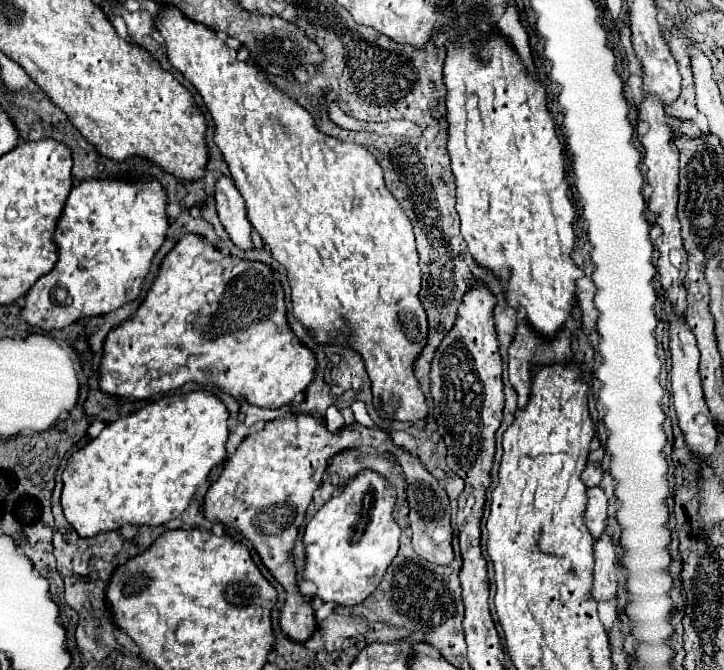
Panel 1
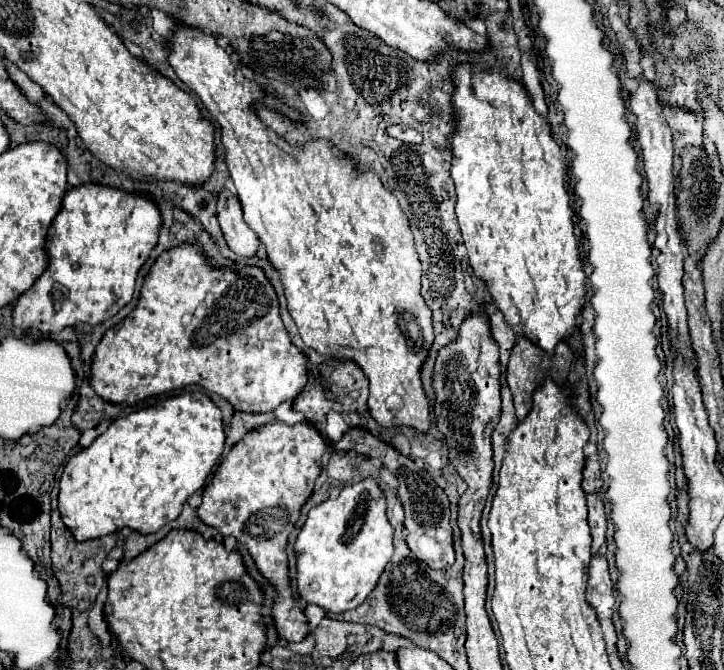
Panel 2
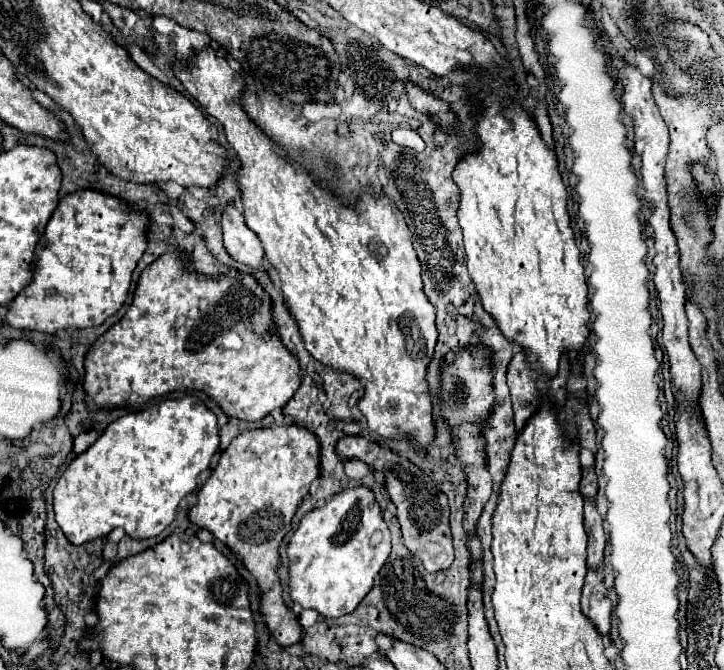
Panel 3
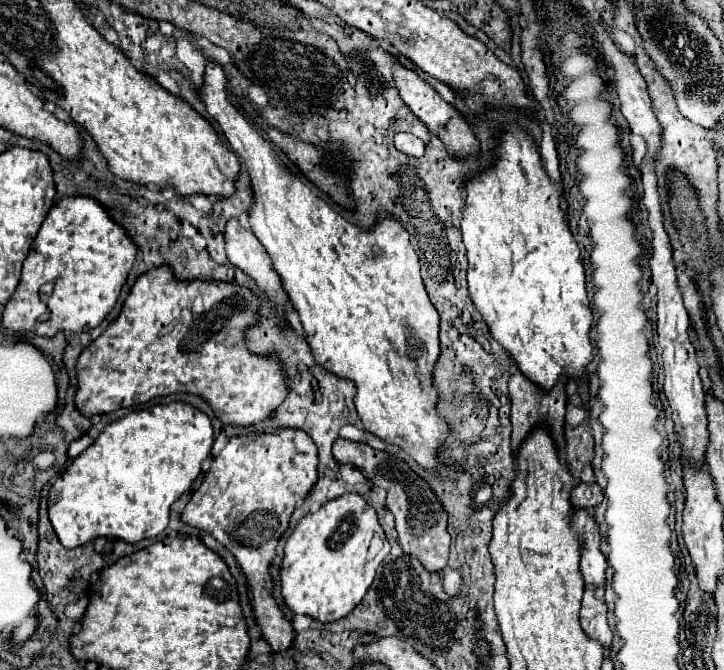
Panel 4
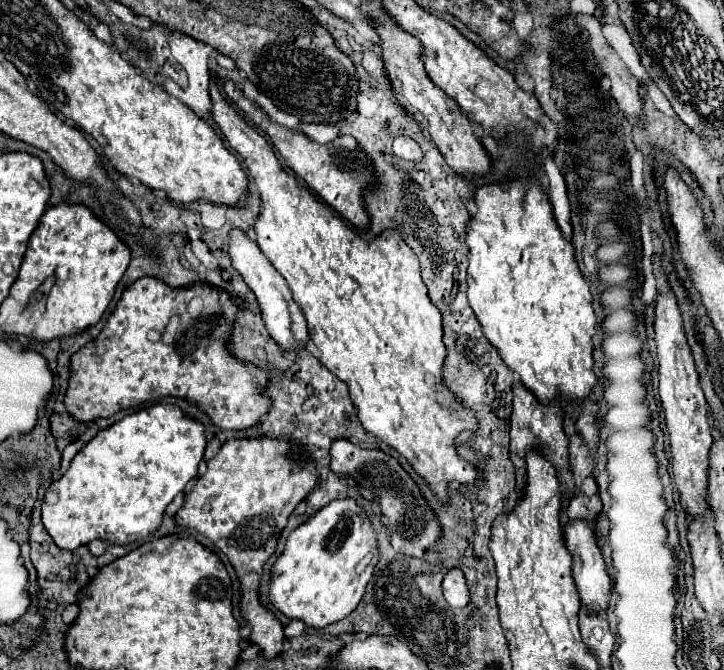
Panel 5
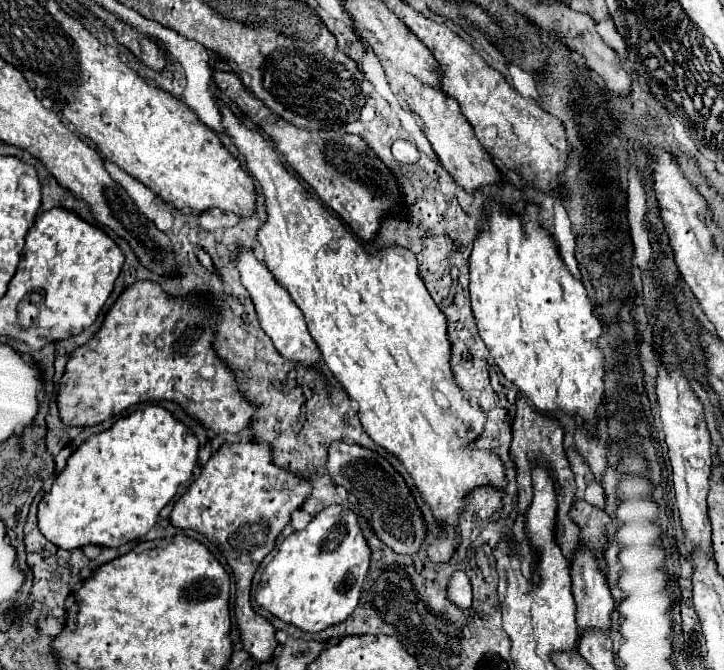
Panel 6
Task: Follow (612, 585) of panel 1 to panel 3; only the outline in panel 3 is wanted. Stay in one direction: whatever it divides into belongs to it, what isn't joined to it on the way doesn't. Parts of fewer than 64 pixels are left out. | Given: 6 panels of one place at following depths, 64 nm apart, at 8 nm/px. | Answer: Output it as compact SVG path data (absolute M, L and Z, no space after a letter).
M588 570L584 592L582 592L582 608L584 608L584 614L590 616L590 620L594 620L596 628L602 634L610 632L612 600L608 598L604 576L598 570Z

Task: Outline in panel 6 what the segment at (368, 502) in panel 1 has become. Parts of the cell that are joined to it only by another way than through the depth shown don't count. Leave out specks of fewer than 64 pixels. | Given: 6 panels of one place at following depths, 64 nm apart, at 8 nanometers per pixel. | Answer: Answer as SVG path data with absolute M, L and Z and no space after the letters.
M332 504L332 506L324 508L320 514L316 514L304 530L292 532L282 542L278 554L274 556L274 560L266 566L266 570L262 574L256 602L262 608L266 608L268 612L272 612L274 616L278 616L280 620L294 624L300 630L320 632L332 624L346 620L354 612L354 608L358 606L358 600L360 600L362 584L366 580L370 562L372 562L372 550L362 532L360 516L342 504Z

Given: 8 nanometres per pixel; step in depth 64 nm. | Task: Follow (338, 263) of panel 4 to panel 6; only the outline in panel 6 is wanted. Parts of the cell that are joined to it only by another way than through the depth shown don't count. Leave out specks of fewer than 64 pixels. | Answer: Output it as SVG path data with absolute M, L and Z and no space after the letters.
M218 100L216 104L222 116L224 132L232 138L232 144L246 158L246 168L258 180L266 198L266 222L258 230L258 242L264 250L264 262L268 266L262 264L260 258L246 246L240 246L236 254L236 268L240 272L244 288L254 300L264 332L272 338L276 350L284 358L320 368L318 356L322 352L328 370L344 386L350 400L360 406L358 418L366 434L378 446L386 448L386 452L400 458L404 468L414 478L416 488L432 506L434 516L446 524L444 530L448 532L448 538L442 536L432 546L428 546L428 556L434 562L448 562L458 544L456 526L458 514L464 508L466 492L484 484L504 488L506 482L502 462L496 456L488 456L488 452L476 452L468 448L468 442L484 430L486 416L478 406L472 406L462 396L458 384L452 378L452 370L448 364L450 342L446 336L446 316L434 304L422 278L418 276L416 256L408 248L398 244L390 244L376 254L368 254L366 248L342 224L342 220L334 218L334 214L324 204L320 204L314 194L308 194L308 190L302 188L300 180L284 168L276 150L258 132L246 128L224 102Z

